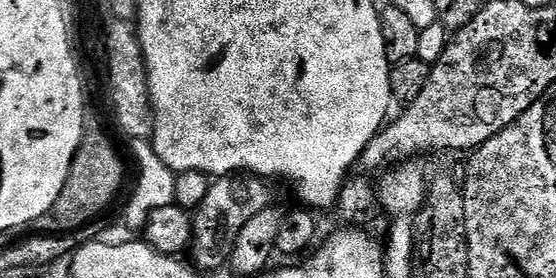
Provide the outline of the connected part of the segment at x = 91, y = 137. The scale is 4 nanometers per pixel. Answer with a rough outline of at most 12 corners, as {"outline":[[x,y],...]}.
{"outline":[[91,128],[74,156],[54,231],[81,231],[114,200],[126,165]]}

